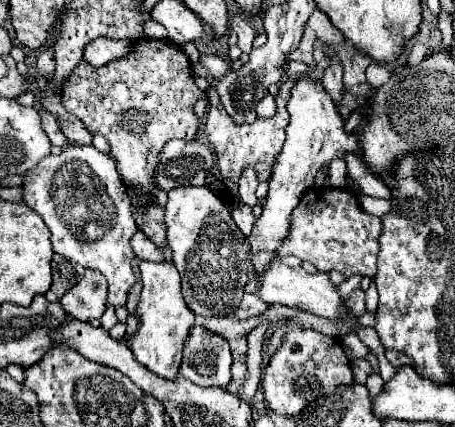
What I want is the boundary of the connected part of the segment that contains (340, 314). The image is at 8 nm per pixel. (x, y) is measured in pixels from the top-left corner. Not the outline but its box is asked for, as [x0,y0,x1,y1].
[257,258,361,332]

